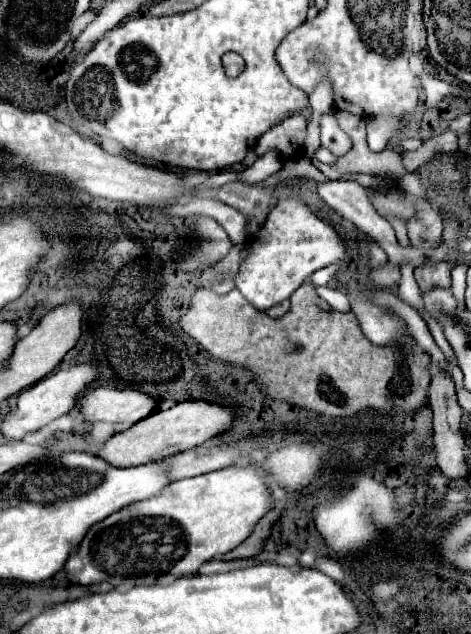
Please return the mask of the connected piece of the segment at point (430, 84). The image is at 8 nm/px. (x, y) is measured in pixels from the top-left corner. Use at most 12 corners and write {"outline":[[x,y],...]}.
{"outline":[[429,73],[419,76],[427,108],[453,95],[455,87]]}

